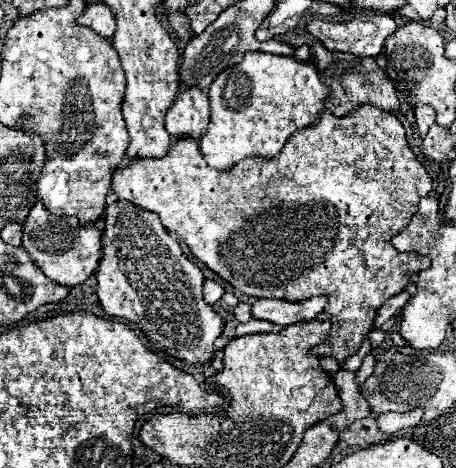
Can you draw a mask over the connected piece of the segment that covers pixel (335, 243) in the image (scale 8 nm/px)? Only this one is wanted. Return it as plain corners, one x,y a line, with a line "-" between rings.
358,105
356,109
352,109
352,113
346,113
344,117
336,117
334,113
328,113
328,111
320,113
320,117
316,119
316,125
308,125
308,129
298,129
288,139
284,149
280,151
280,157
276,157
272,161
264,161
264,157
246,157
232,169
218,171
218,169
212,169
204,161
204,155
200,153
198,143
192,141
192,137
178,137
164,157
160,157
160,159
136,157
126,167
114,169
114,175
112,175
112,191
116,193
118,199
126,199
142,209
158,213
162,225
168,231
176,233
190,247
192,255
198,261
206,263
214,273
218,273
224,281
228,281
240,293
252,295
252,297
284,299
284,301
304,301
310,297
328,297
328,305
324,307
324,311
328,311
330,315
336,315
336,317
332,317
332,329
330,329
326,341
322,345
316,345
312,349
312,355
334,357
338,361
338,365
344,365
344,361
360,349
362,341
366,339
366,333
374,325
374,315
376,315
378,307
384,301
388,301
392,295
400,293
408,285
408,281
414,273
418,273
430,265
428,257
420,257
418,253
400,253
390,243
390,239
410,223
412,215
418,211
420,197
426,197
430,193
430,189
432,189
432,179
426,173
424,165
414,157
412,149
408,147
402,123
398,121
396,115
376,109
374,105

